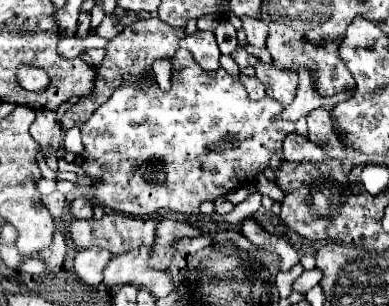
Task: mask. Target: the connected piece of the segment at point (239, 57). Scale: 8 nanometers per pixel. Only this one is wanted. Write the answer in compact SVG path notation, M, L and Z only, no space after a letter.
M238 48L236 52L232 52L232 58L234 58L234 62L240 68L244 68L244 66L256 66L258 64L258 58L252 56L252 54L248 54L244 48Z

